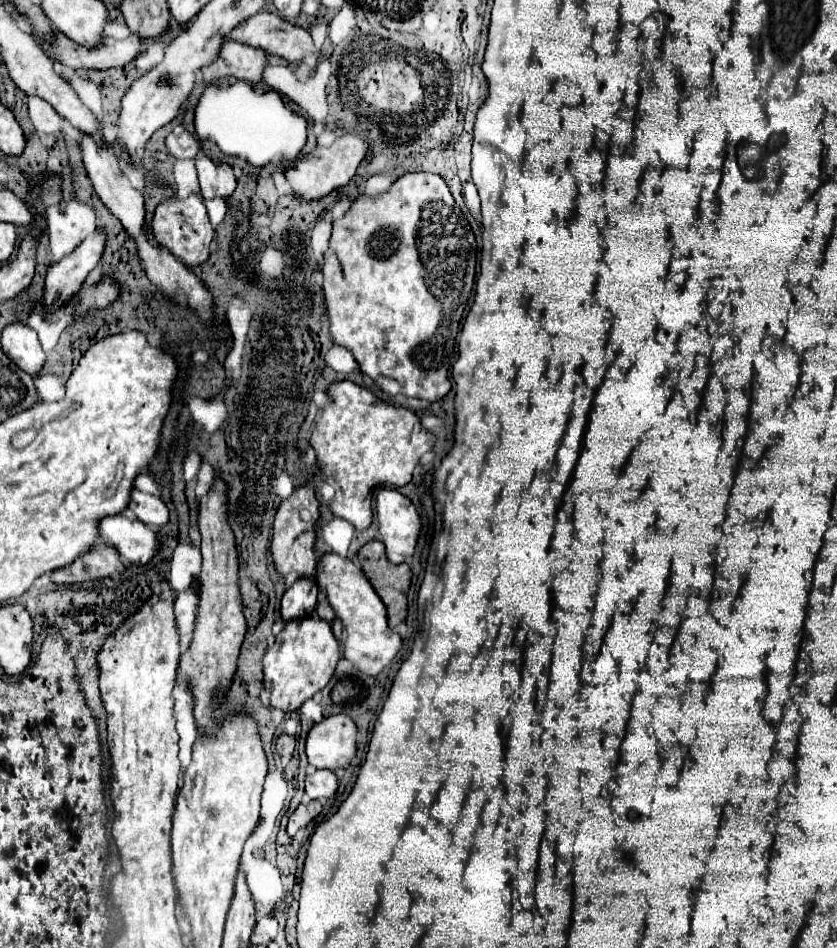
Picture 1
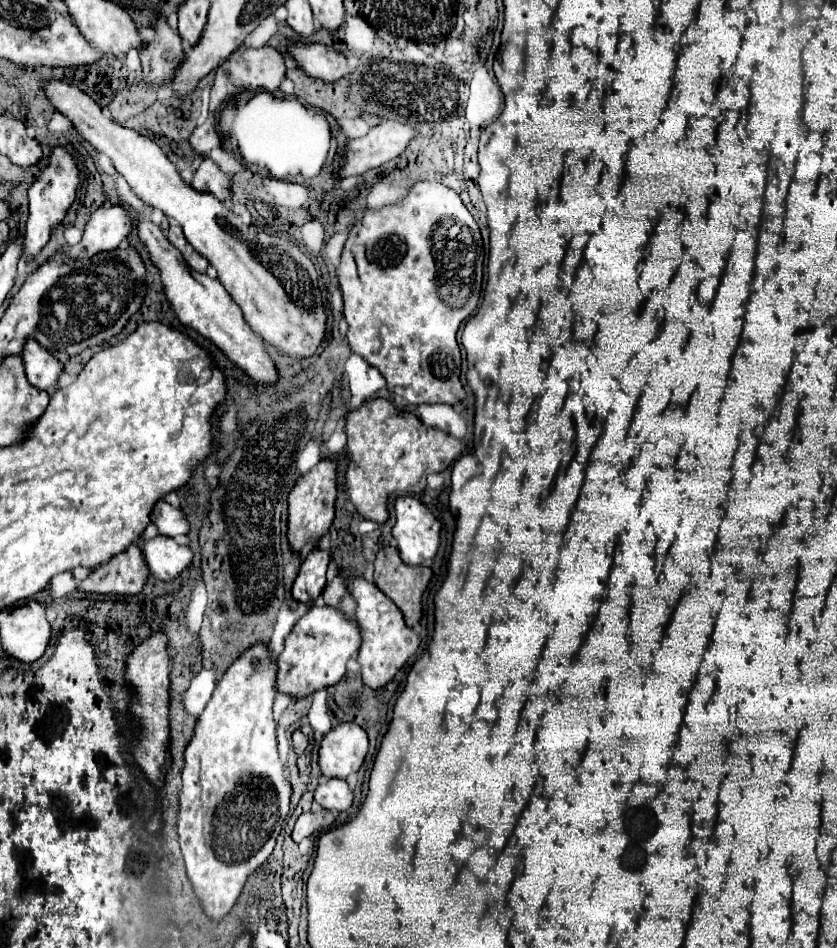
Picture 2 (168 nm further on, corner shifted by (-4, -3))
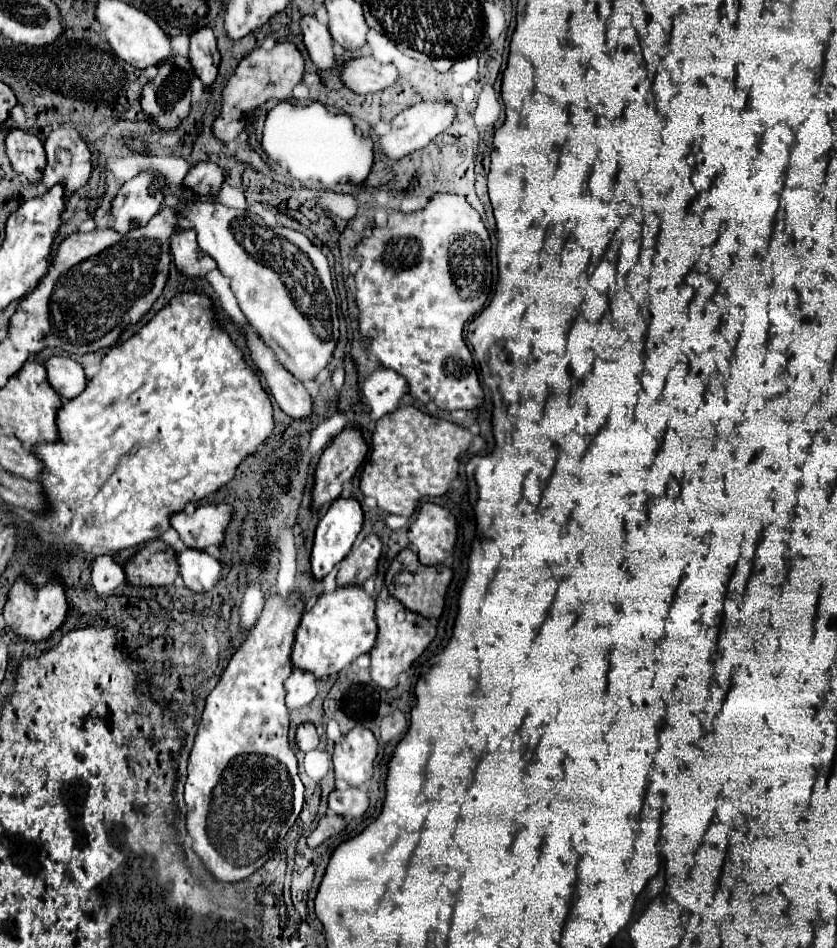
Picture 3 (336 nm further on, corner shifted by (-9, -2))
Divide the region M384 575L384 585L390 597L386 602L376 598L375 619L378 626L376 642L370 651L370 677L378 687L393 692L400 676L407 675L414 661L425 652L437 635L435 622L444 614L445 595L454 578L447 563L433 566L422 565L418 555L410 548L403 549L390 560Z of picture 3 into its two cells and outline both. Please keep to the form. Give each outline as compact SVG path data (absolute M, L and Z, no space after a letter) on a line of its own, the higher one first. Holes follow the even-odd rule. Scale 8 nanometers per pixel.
M406 548L399 552L395 559L390 560L388 566L384 575L384 585L389 589L390 595L401 601L410 611L419 612L424 617L437 622L442 613L444 614L445 595L455 575L450 565L447 563L433 566L422 565L418 555L414 554L410 548Z
M393 596L386 602L376 598L375 619L378 626L376 642L370 651L370 677L378 687L393 692L397 689L400 676L407 675L414 661L425 652L437 635L435 621L424 617L419 612L410 611Z

